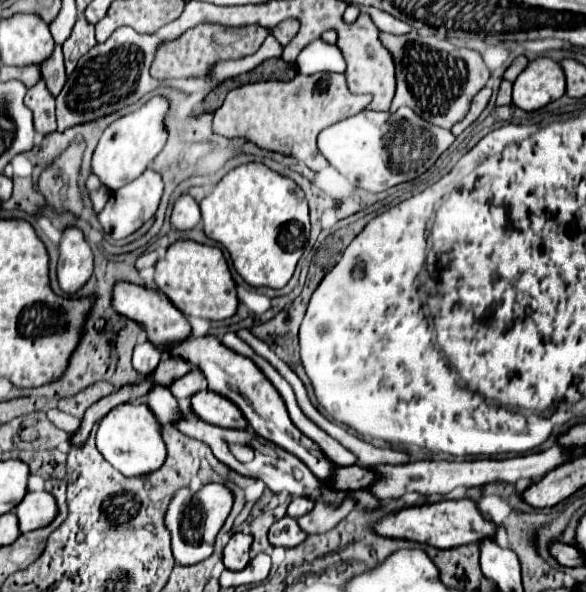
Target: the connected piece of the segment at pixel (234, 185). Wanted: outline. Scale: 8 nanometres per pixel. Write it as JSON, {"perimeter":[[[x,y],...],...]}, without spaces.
{"perimeter":[[[247,163],[229,171],[201,205],[191,195],[181,195],[173,207],[171,225],[177,231],[189,231],[199,225],[201,217],[205,235],[229,251],[235,271],[253,287],[283,289],[293,277],[309,239],[305,197],[299,195],[295,181],[277,175],[263,163]]]}

